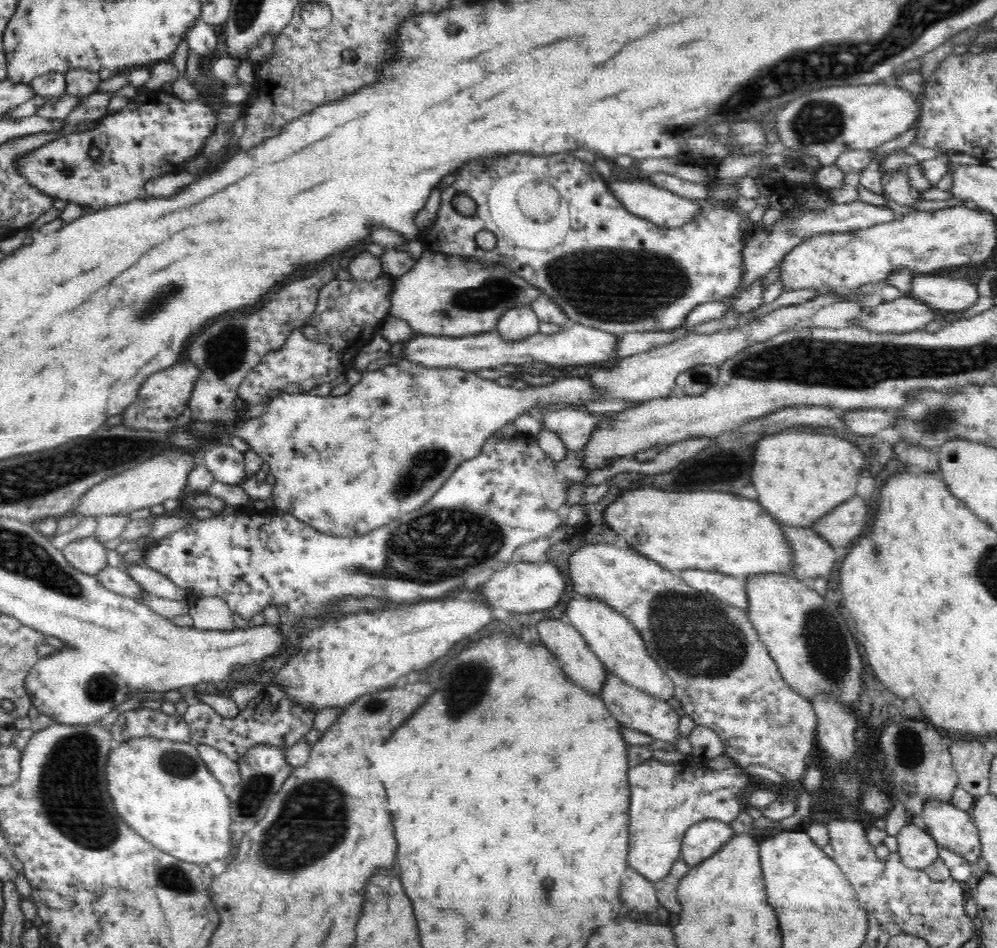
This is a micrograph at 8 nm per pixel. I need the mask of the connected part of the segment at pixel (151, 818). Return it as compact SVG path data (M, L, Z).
M148 736L114 744L106 779L120 818L160 851L201 866L232 854L231 799L200 758L195 743Z

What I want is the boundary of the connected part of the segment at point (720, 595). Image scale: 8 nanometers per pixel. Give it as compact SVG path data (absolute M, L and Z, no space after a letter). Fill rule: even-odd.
M685 569L677 572L691 588L710 594L726 604L741 609L748 608L745 578L722 574L721 572Z

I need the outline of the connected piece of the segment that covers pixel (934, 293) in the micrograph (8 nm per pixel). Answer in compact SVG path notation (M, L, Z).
M912 272L910 296L933 310L964 311L978 302L980 292L968 277L954 278Z

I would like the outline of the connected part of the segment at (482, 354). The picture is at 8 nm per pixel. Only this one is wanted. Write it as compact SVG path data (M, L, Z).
M573 322L572 327L556 334L547 335L538 332L534 336L526 336L524 340L514 341L504 340L497 330L456 338L420 335L403 343L402 354L404 360L415 361L416 364L424 364L428 368L458 368L468 372L481 368L496 368L505 364L528 366L528 362L546 362L554 367L574 366L606 360L616 361L619 359L614 353L618 344L616 338L620 340L618 335Z

